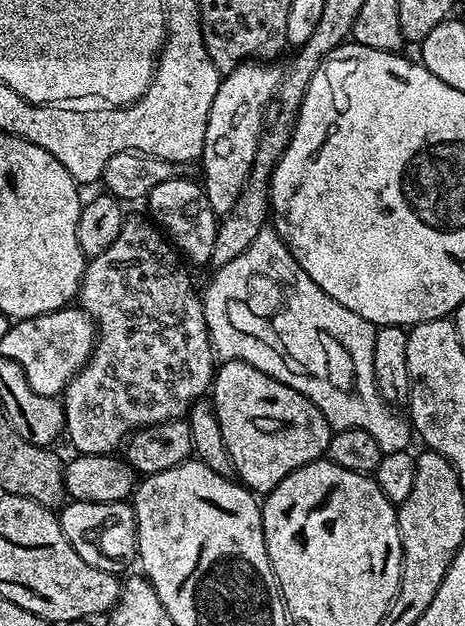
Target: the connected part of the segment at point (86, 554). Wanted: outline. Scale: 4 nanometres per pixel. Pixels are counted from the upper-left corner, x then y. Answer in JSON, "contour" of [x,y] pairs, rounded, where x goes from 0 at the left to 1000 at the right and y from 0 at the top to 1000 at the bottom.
{"contour":[[[151,799],[131,807],[123,819],[129,840],[155,866],[155,879],[189,898],[189,904],[206,904],[226,914],[262,917],[271,906],[297,893],[297,835],[288,826],[288,813],[277,804],[249,802],[172,802]]]}

